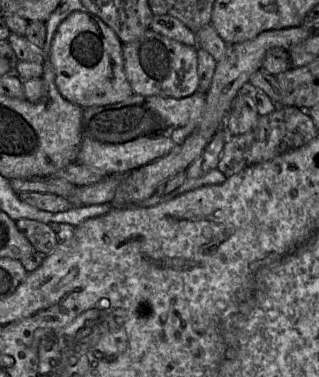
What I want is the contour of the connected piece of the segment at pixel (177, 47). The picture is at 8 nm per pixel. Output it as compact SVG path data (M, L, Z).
M150 28L132 42L123 44L124 71L134 94L180 99L198 90L197 47L160 35Z

